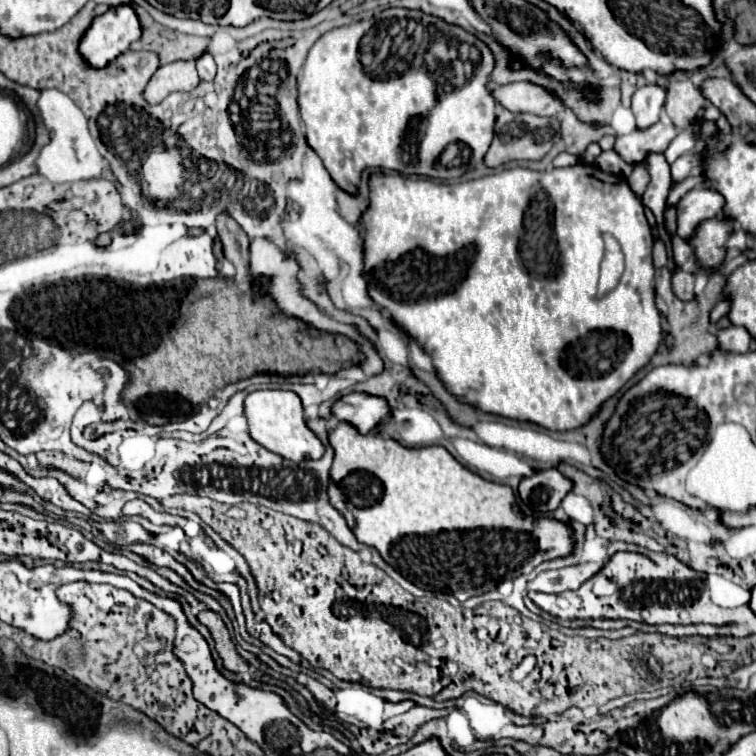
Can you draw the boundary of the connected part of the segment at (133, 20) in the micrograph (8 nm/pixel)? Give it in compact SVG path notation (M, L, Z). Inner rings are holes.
M127 3L111 7L105 15L95 17L81 39L79 51L93 67L105 67L129 49L129 43L141 37L141 23L135 9Z

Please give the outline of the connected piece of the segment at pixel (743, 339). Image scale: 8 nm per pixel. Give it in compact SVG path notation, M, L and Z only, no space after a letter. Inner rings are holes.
M727 327L721 329L717 333L717 339L721 343L721 347L729 353L747 353L749 351L749 343L751 343L751 335L747 333L745 327Z

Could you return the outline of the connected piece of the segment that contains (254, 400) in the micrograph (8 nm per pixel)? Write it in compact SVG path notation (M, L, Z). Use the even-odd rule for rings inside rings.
M267 389L249 393L245 399L245 415L249 419L249 433L251 437L267 447L269 451L287 457L295 463L305 459L321 459L325 453L325 445L321 439L309 429L303 415L303 403L297 393L283 391L283 389Z

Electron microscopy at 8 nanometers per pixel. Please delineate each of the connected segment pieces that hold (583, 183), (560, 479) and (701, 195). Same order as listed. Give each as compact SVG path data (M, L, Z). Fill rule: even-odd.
M579 163L575 167L553 169L543 173L525 167L513 167L489 177L461 181L453 185L423 176L373 175L371 207L365 211L361 223L365 227L365 269L371 269L369 273L373 273L373 287L369 289L369 295L377 305L381 305L385 311L389 311L395 319L401 321L405 333L419 341L419 345L431 357L435 369L439 371L439 377L443 379L445 387L453 395L459 395L461 401L473 403L487 413L523 423L535 423L549 431L577 429L581 425L587 425L599 413L599 407L609 397L613 397L627 381L631 381L639 373L639 369L643 369L649 363L653 353L657 353L657 345L661 345L661 315L655 305L655 269L651 263L653 235L645 217L643 203L629 189L627 179L617 177L613 173L605 173L595 165ZM605 233L611 233L621 245L625 257L625 271L619 279L619 285L613 291L609 291L603 297L597 297L599 267L605 253L605 243L601 235Z
M557 469L535 471L531 477L521 479L519 483L519 497L527 507L537 513L551 513L555 511L563 497L573 489L573 481L569 481Z
M711 187L691 189L677 203L677 235L687 239L703 219L719 217L725 209L725 197Z

